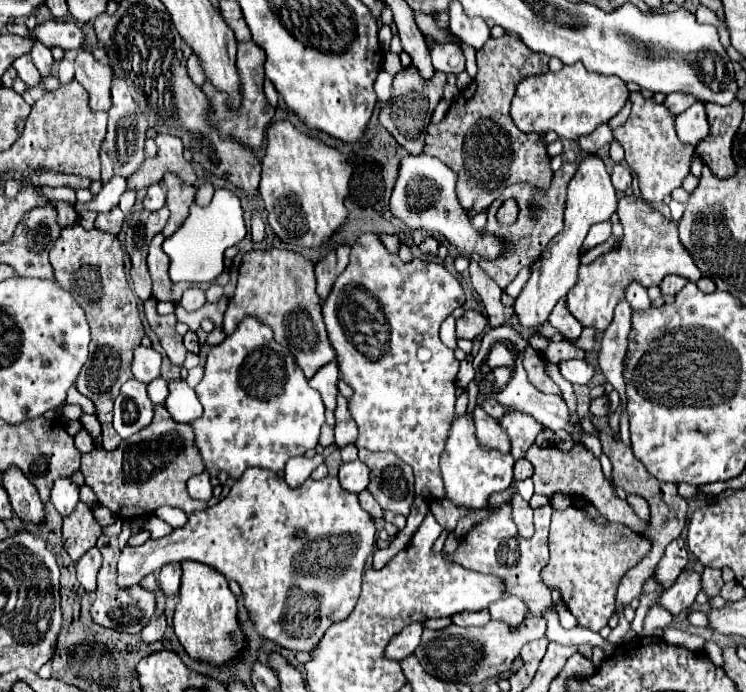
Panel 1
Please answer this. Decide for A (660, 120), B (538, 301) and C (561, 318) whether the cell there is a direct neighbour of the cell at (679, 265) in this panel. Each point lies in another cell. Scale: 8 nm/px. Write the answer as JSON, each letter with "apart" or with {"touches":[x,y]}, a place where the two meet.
{"A":{"touches":[646,199]},"B":{"touches":[575,282]},"C":{"touches":[572,313]}}

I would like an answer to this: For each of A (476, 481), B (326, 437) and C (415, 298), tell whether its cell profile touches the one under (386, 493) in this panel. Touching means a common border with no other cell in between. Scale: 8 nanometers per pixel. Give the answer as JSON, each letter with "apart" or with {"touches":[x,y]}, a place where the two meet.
{"A":"apart","B":"apart","C":{"touches":[399,459]}}

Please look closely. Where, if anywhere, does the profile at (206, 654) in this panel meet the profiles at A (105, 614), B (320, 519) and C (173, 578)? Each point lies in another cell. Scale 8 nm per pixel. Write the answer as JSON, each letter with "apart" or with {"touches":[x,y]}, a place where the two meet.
{"A":"apart","B":{"touches":[207,565]},"C":{"touches":[180,578]}}

